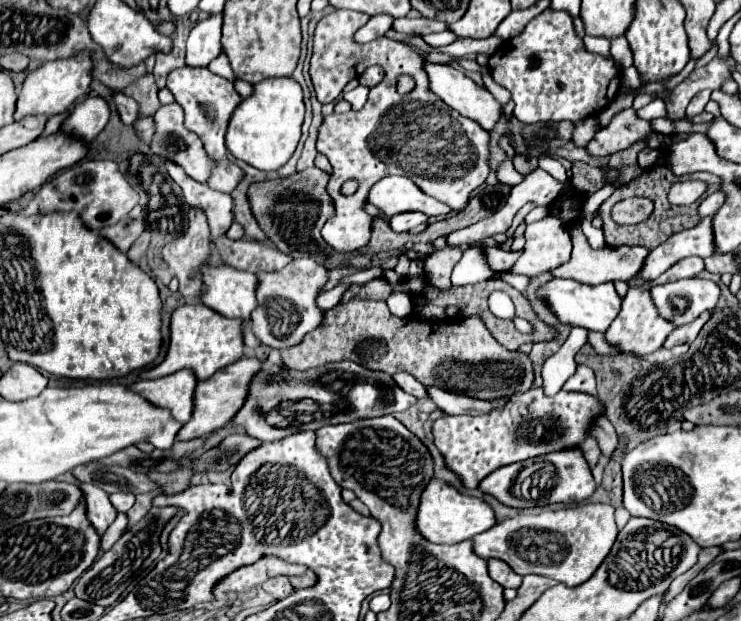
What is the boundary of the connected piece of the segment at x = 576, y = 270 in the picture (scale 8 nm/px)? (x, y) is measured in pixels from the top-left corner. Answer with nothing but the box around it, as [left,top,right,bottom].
[550,223,648,285]

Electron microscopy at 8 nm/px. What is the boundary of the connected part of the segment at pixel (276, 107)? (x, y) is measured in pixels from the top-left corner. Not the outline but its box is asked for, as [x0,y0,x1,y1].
[226,77,304,171]

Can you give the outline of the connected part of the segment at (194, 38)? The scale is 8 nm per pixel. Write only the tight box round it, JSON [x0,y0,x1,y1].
[186,13,222,67]

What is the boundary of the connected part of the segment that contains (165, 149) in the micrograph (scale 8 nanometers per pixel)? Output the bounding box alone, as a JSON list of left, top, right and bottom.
[150,103,214,183]

